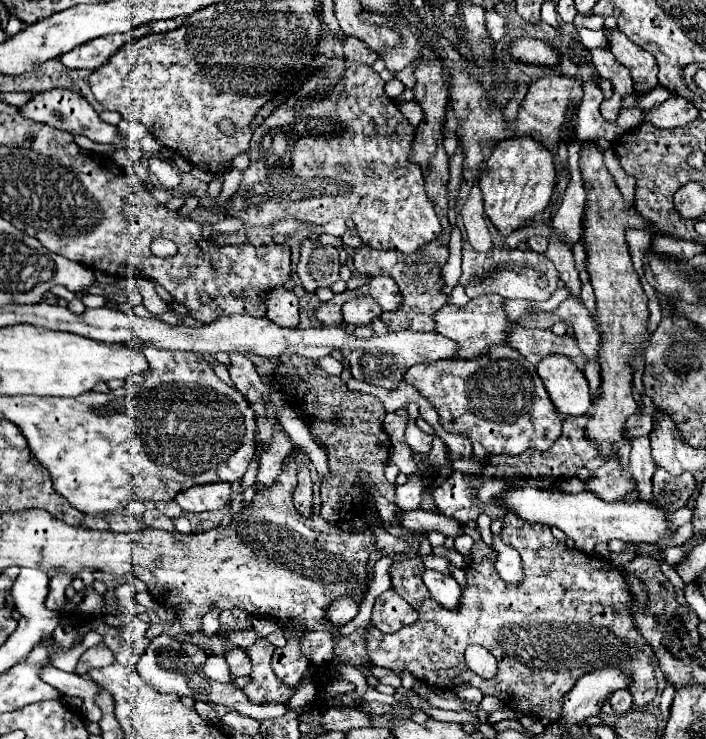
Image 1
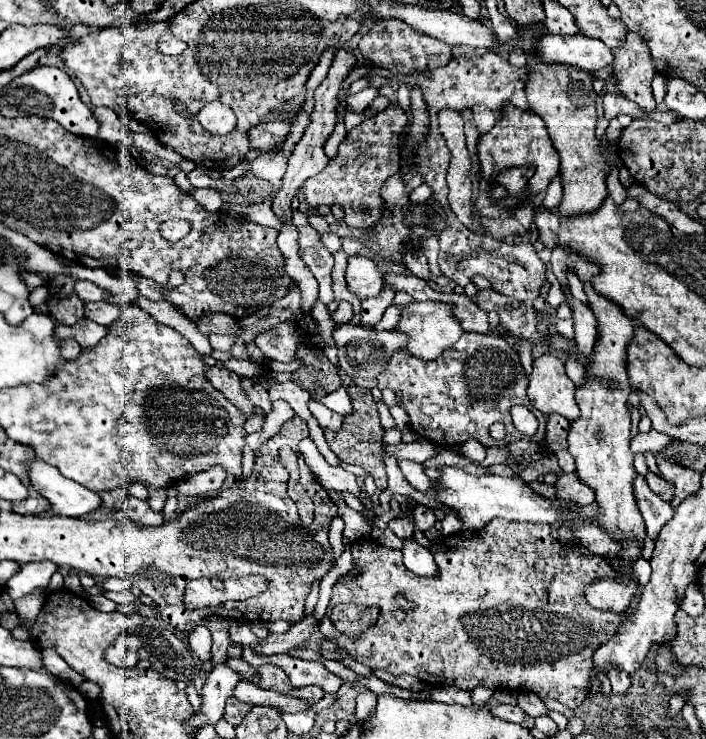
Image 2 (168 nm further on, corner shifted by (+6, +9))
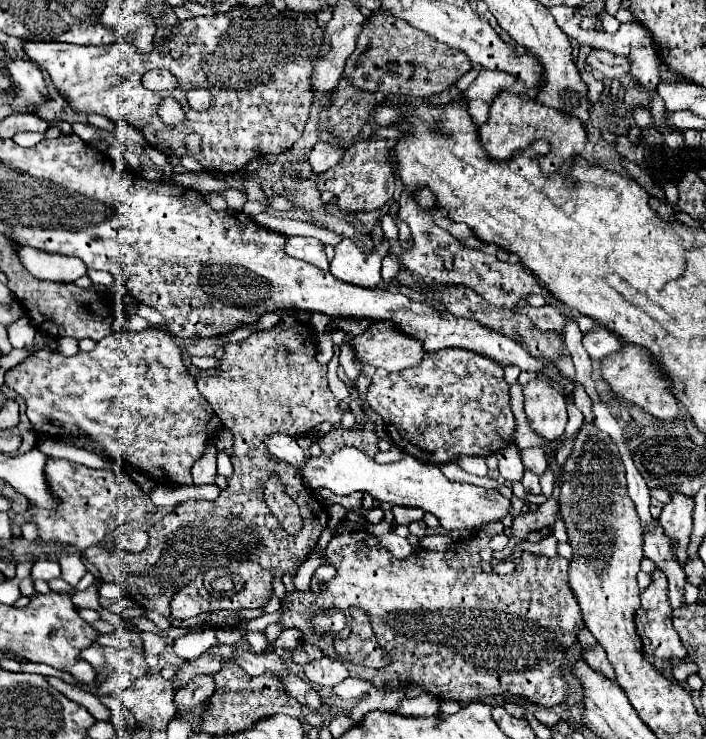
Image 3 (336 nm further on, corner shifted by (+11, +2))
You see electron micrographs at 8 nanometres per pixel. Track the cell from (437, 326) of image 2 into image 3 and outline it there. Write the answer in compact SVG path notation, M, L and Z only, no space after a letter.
M377 322L363 332L363 336L357 336L355 350L359 360L389 372L417 366L427 354L417 338L397 332L395 326L389 326L389 322Z

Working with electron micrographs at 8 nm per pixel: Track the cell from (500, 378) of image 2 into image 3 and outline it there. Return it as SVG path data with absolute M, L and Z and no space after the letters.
M445 348L425 354L423 362L415 368L393 374L387 370L377 370L367 390L367 400L383 418L395 446L413 458L421 458L421 462L445 464L455 460L459 454L489 456L499 452L505 444L515 442L515 416L511 412L509 384L505 382L503 366L489 362L489 358L481 358L471 350Z

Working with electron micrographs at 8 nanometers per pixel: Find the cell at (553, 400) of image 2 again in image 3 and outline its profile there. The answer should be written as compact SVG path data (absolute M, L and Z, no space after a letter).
M535 378L523 386L523 394L531 430L541 434L545 440L559 440L567 426L565 396L543 378Z

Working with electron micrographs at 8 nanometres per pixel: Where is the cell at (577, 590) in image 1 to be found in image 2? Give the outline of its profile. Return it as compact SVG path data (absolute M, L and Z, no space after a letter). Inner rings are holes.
M492 519L484 529L478 529L478 531L458 531L450 537L444 537L444 539L436 539L432 541L430 545L430 551L432 555L436 555L436 565L438 565L438 573L436 577L418 577L414 575L412 571L408 571L402 563L402 551L400 549L392 549L392 547L386 547L386 545L378 545L378 541L374 539L358 539L352 543L352 557L354 557L354 567L360 569L362 573L354 575L350 581L344 581L344 583L336 583L334 585L334 599L332 601L354 601L354 603L360 603L360 605L372 605L372 607L378 607L380 609L380 617L376 621L374 627L370 627L364 635L360 635L360 639L352 641L344 635L340 635L332 625L320 625L324 637L328 641L336 641L336 645L340 649L344 649L352 659L356 659L358 663L366 665L366 667L372 667L372 669L386 669L390 671L392 675L402 675L402 673L408 673L408 675L414 675L418 677L422 683L428 683L428 685L456 685L458 689L464 689L464 691L472 691L474 687L478 685L484 685L484 687L492 687L492 689L498 689L498 687L508 687L508 689L534 689L536 687L536 693L538 697L550 697L550 699L556 699L560 701L562 705L570 707L570 709L576 709L588 695L588 681L590 681L590 659L594 655L594 651L606 643L606 639L610 639L610 635L614 635L614 631L618 631L618 627L622 625L622 619L626 615L614 615L610 611L602 611L602 609L594 609L586 603L582 591L586 587L586 583L592 583L596 577L614 577L614 569L606 563L604 557L600 555L592 555L588 553L588 549L584 549L582 545L576 545L574 549L572 547L566 547L562 545L558 539L554 539L550 535L550 527L548 525L534 525L534 523L518 523L518 521L506 521L506 519ZM402 593L408 601L414 603L414 609L398 609L396 605L396 595Z

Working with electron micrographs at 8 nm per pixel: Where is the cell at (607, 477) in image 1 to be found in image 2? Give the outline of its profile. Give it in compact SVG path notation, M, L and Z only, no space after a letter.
M562 473L556 481L556 499L564 503L564 507L586 507L594 501L594 491L590 491L590 487L586 487L584 483L578 481L576 473Z

